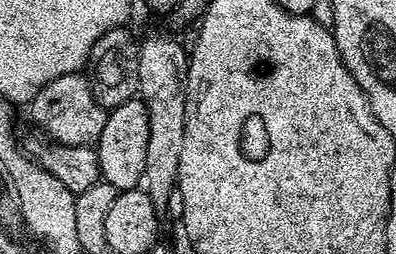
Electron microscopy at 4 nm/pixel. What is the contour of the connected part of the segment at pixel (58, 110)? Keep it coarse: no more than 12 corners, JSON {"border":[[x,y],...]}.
{"border":[[87,75],[46,82],[32,124],[66,146],[95,145],[109,109]]}

